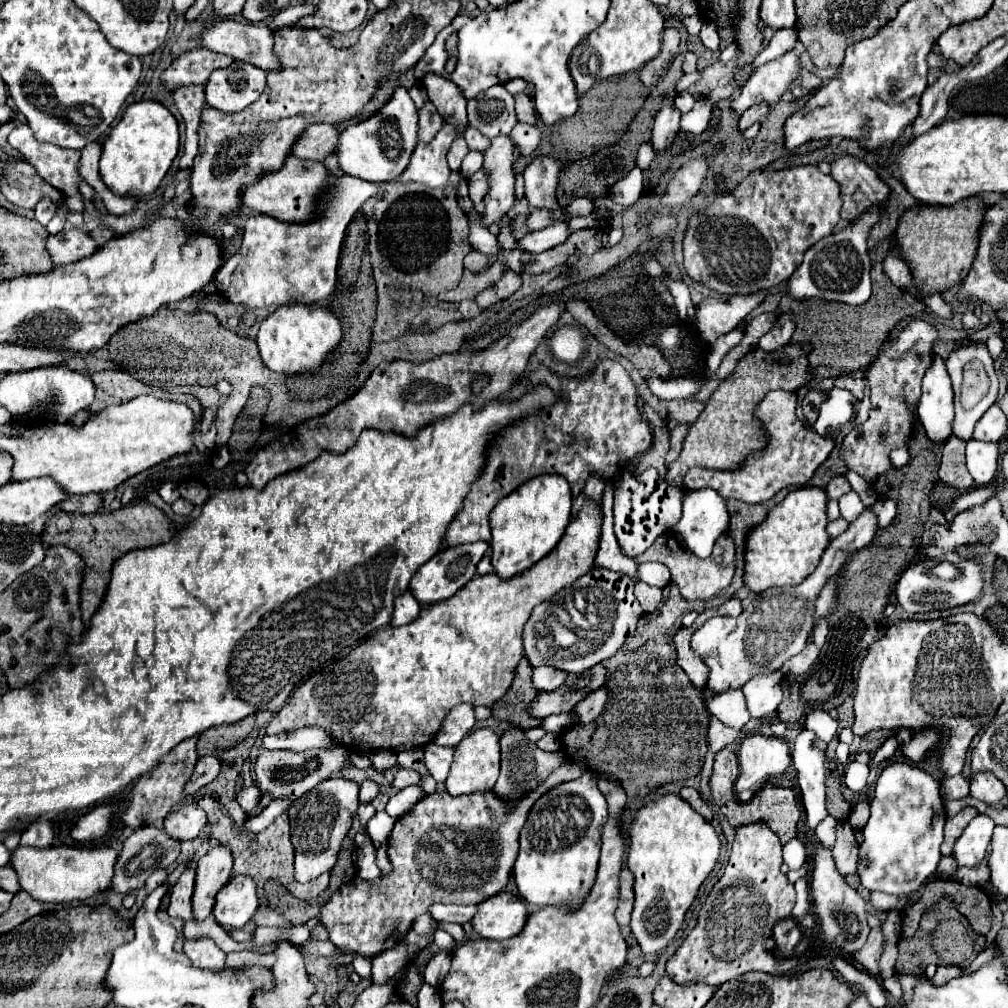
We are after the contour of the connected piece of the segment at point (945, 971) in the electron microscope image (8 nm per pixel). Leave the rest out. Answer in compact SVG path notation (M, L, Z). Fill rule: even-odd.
M939 966L937 972L935 972L935 976L931 978L931 982L933 982L935 986L941 986L941 984L945 984L947 980L951 980L951 978L955 978L955 976L961 976L961 974L963 974L963 972L961 972L959 966Z

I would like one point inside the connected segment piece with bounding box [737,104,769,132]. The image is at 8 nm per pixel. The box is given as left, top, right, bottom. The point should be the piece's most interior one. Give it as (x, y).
(755, 113)

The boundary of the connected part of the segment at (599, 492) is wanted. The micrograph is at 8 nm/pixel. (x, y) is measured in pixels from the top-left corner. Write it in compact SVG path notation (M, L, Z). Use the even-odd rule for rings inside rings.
M589 476L583 492L573 500L573 516L581 510L581 506L583 506L587 500L599 500L599 498L603 496L603 488L605 488L603 478L599 478L599 476Z

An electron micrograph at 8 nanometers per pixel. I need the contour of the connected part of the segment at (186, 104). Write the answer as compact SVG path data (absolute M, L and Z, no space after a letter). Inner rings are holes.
M181 86L173 92L173 98L187 126L185 150L183 150L179 164L181 168L191 168L193 158L197 156L197 142L199 142L197 130L199 130L201 112L205 108L205 92L203 92L203 86Z

